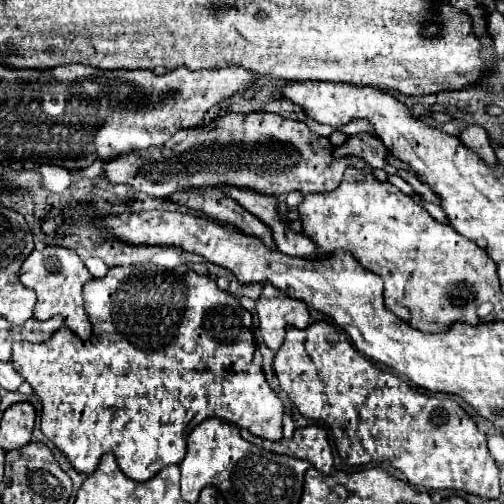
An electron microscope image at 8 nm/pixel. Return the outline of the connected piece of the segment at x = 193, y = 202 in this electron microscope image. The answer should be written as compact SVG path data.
M204 188L204 190L196 190L196 192L176 192L170 196L170 200L180 206L186 206L186 208L200 208L200 210L204 210L204 214L218 220L220 224L234 226L234 228L242 230L242 234L262 238L264 246L276 248L270 226L264 224L262 220L258 220L248 210L244 210L236 200L224 196L218 188Z

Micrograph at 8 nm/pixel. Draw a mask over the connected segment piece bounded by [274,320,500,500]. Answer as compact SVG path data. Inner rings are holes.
M326 320L312 322L308 328L286 326L286 340L274 356L274 370L282 392L298 406L300 414L330 426L340 458L350 464L388 462L410 480L412 486L428 490L456 490L480 498L498 498L498 466L488 452L486 436L478 432L476 422L452 398L436 398L418 392L416 386L384 372L374 362L364 358L348 340L348 336Z

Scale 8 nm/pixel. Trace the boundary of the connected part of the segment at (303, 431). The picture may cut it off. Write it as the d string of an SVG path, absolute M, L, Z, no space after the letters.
M320 426L296 428L294 436L288 440L288 454L312 462L312 466L322 474L330 474L332 448L326 430Z

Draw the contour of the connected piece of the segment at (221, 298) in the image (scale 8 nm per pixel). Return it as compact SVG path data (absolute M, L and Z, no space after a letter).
M148 262L148 264L108 268L108 274L104 278L86 282L82 292L84 292L84 308L86 308L90 322L92 322L92 328L94 328L92 338L82 342L80 338L76 338L76 334L72 334L72 330L62 326L60 330L56 330L56 334L48 342L42 342L42 344L20 342L20 344L12 346L12 364L14 364L16 372L34 388L34 392L38 394L38 398L42 402L42 432L44 432L44 436L56 444L56 448L72 462L72 466L78 472L92 474L100 462L100 456L110 452L116 456L120 470L128 478L132 478L136 482L146 482L146 480L154 478L162 468L172 466L172 464L180 464L184 460L188 432L194 426L198 426L200 422L204 422L206 418L220 418L220 420L232 422L238 428L246 428L254 436L266 438L266 440L280 440L282 438L282 416L284 416L282 402L268 386L262 368L252 366L254 352L256 352L254 332L252 332L252 316L248 310L244 310L240 306L240 302L230 292L222 292L216 286L214 278L210 278L208 274L196 274L186 264L180 264L176 268L160 268L152 262Z

